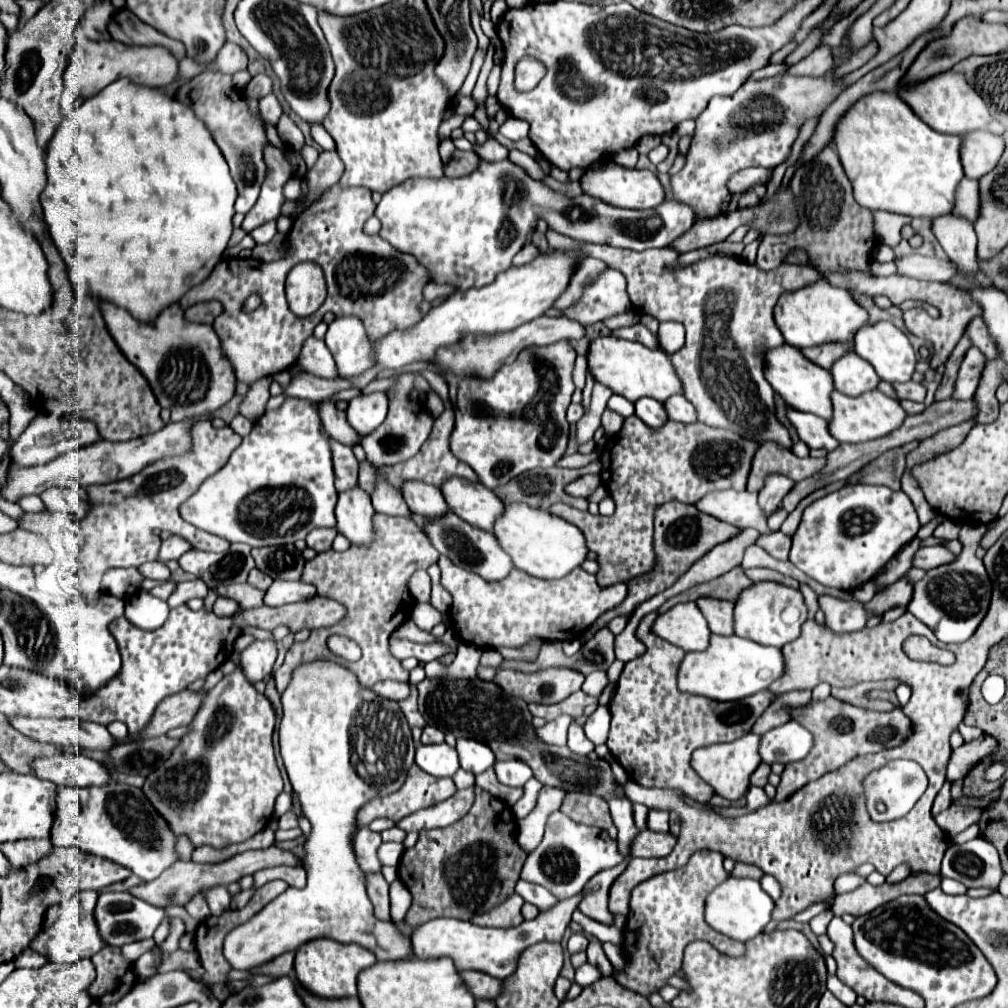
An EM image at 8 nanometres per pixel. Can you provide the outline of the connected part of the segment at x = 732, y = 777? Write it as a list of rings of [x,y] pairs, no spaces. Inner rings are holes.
[[[747,733],[745,737],[731,741],[731,743],[715,743],[715,745],[699,747],[693,751],[691,767],[705,783],[713,787],[717,795],[721,795],[727,801],[739,801],[747,795],[747,789],[751,785],[749,777],[761,763],[761,757],[757,755],[757,741],[759,741],[759,735]]]

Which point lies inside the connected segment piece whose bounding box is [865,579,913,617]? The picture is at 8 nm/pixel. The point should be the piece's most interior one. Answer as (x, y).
(899, 593)

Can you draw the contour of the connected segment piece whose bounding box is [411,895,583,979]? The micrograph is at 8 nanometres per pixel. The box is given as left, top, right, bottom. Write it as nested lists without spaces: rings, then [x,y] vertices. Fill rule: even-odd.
[[[583,895],[559,901],[547,911],[541,911],[535,919],[523,921],[519,927],[513,929],[493,929],[493,927],[479,927],[469,921],[453,919],[453,917],[437,917],[429,919],[427,923],[421,923],[419,927],[413,929],[411,933],[411,943],[413,943],[413,953],[419,959],[439,959],[439,957],[449,957],[453,959],[455,967],[459,971],[463,969],[475,969],[481,973],[487,973],[495,979],[505,979],[509,973],[515,971],[515,963],[529,945],[541,943],[541,941],[551,941],[557,943],[561,941],[561,929],[567,929],[571,921],[571,913],[577,909],[579,901]]]

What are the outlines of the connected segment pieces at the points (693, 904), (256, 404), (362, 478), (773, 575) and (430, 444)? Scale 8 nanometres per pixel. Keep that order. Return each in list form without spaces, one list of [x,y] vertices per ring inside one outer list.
[[[697,851],[683,869],[655,875],[631,891],[631,911],[623,927],[623,951],[627,965],[621,973],[613,973],[613,977],[623,987],[633,989],[645,997],[651,991],[659,991],[659,987],[663,987],[665,981],[681,969],[683,949],[697,939],[711,943],[719,953],[731,957],[739,957],[743,953],[745,945],[741,941],[733,941],[709,929],[703,919],[709,891],[713,891],[717,883],[723,883],[729,877],[729,873],[723,869],[723,859],[725,857],[717,851]]]
[[[259,379],[257,383],[251,385],[243,405],[241,405],[241,415],[251,419],[251,421],[257,421],[263,413],[265,413],[265,403],[269,399],[269,385],[271,385],[271,379]]]
[[[363,461],[363,463],[359,465],[359,485],[361,485],[367,493],[373,491],[375,475],[377,475],[377,471],[373,469],[373,465],[369,465],[369,461]]]
[[[745,569],[745,575],[751,581],[775,581],[775,583],[785,583],[785,585],[797,587],[795,579],[789,579],[787,575],[783,575],[779,571],[773,571],[773,569]]]
[[[447,407],[447,409],[443,411],[443,415],[435,419],[435,425],[433,425],[433,431],[431,431],[427,443],[421,447],[421,451],[419,451],[413,459],[407,459],[407,461],[397,463],[397,465],[393,465],[393,467],[381,469],[381,471],[385,473],[385,477],[389,479],[389,483],[399,489],[405,479],[417,479],[417,481],[431,483],[431,485],[437,485],[437,487],[439,487],[445,479],[449,479],[449,477],[453,477],[453,475],[465,477],[465,479],[469,479],[469,481],[477,481],[475,471],[473,471],[467,463],[459,461],[459,459],[451,453],[451,449],[449,449],[449,435],[451,435],[451,431],[453,431],[453,409]]]

